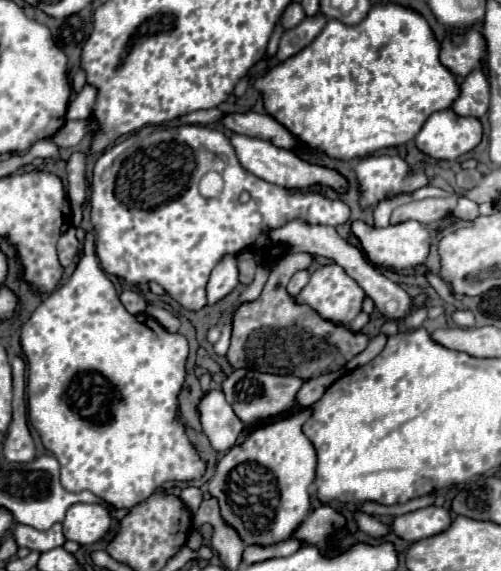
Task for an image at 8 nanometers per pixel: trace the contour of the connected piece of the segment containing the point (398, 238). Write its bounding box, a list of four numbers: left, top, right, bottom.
[353,221,431,269]

